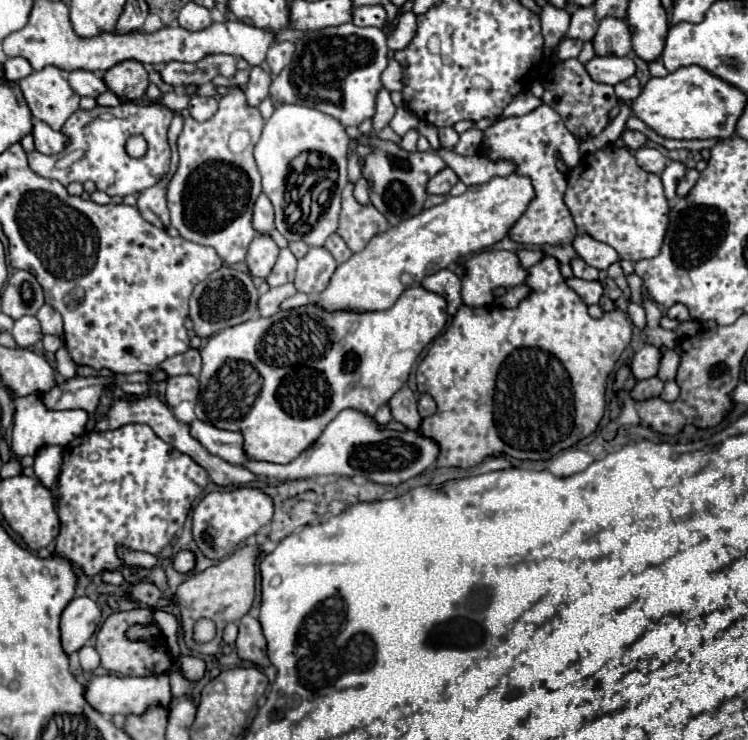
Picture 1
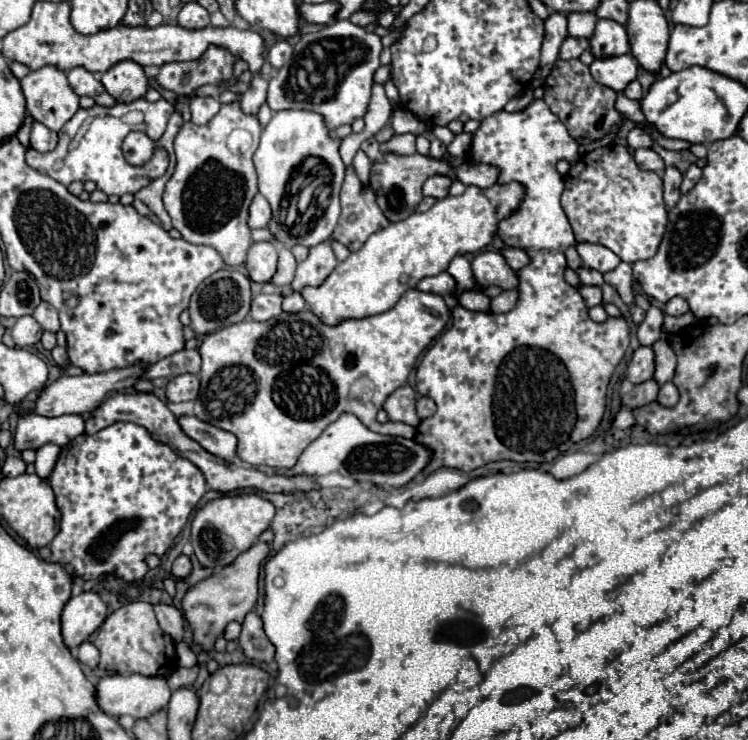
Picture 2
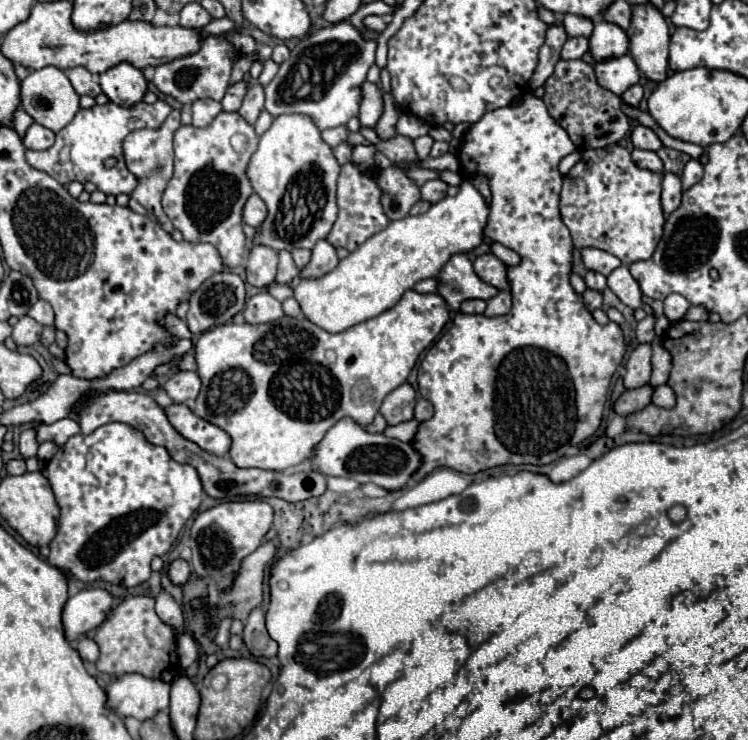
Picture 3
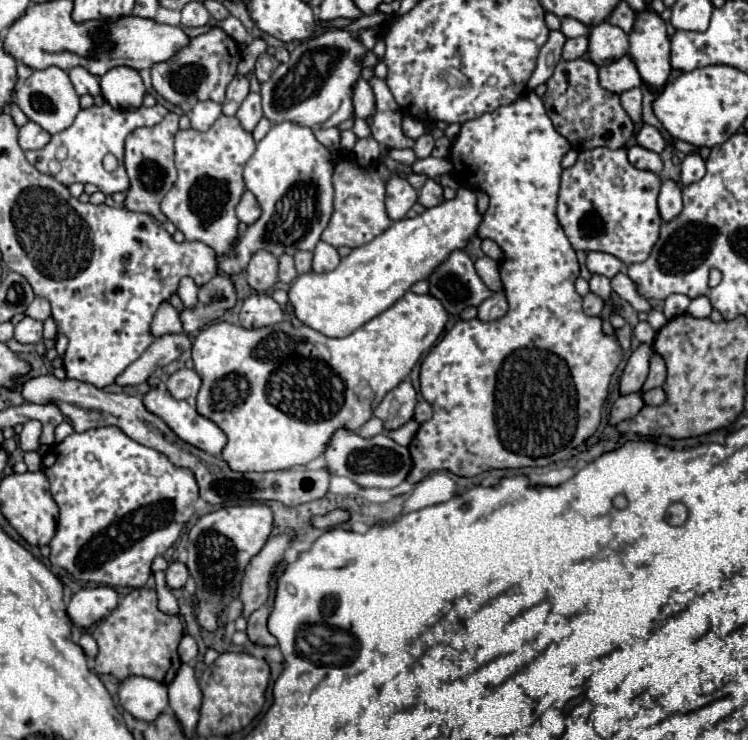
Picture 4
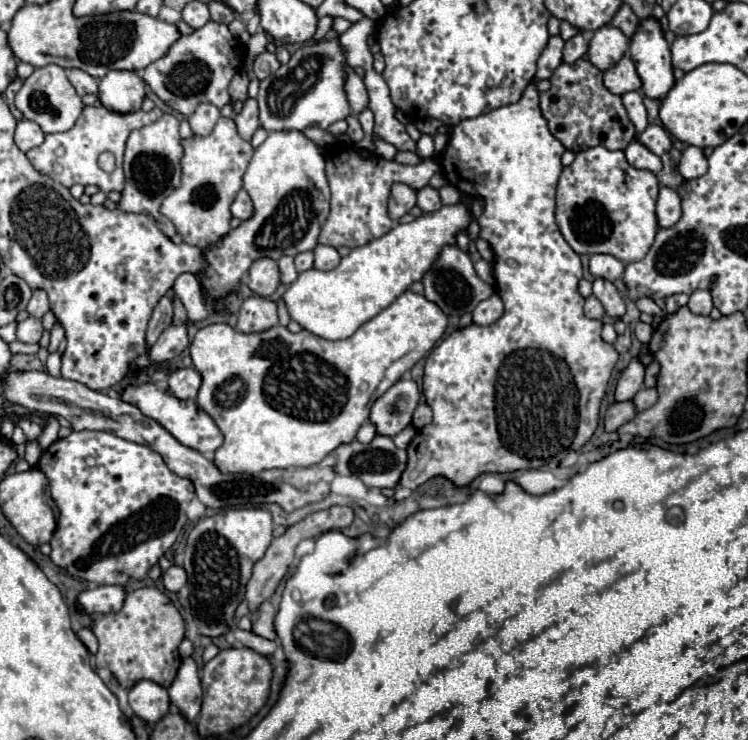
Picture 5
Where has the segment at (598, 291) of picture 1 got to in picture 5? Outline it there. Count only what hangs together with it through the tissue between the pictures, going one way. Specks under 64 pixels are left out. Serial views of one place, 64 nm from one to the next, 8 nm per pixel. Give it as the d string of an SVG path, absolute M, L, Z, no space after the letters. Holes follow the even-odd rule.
M588 296L588 298L586 298L584 314L586 314L588 318L596 318L596 320L600 320L600 318L602 318L604 310L602 310L602 304L600 304L600 300L598 300L596 296Z

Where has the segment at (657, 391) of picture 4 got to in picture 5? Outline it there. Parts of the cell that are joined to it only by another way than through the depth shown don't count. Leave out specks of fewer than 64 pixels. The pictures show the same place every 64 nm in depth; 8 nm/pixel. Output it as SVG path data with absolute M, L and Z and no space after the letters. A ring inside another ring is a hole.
M642 388L642 390L634 396L634 404L636 404L638 410L646 410L646 408L650 408L652 404L656 404L656 400L658 400L658 392L656 392L656 388Z

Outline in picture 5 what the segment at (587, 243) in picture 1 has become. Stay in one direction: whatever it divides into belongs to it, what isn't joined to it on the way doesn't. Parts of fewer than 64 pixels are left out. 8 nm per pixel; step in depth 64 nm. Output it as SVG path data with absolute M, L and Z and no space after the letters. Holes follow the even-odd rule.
M596 254L590 258L590 274L594 278L604 278L604 280L618 280L622 278L624 274L624 262L622 260L616 260L614 256L608 256L608 254Z

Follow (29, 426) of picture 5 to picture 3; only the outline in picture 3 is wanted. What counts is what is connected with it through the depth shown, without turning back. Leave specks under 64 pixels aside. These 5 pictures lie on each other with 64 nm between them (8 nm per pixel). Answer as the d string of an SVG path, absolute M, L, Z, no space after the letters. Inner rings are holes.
M32 428L22 430L22 434L20 434L20 452L22 452L22 456L24 458L34 458L36 450L38 450L38 442L36 442L34 430Z

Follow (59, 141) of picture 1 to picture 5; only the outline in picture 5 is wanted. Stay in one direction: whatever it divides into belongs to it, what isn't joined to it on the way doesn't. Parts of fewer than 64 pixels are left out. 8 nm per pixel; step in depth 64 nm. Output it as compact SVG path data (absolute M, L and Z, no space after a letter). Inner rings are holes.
M20 120L18 122L18 128L16 128L16 146L22 150L22 152L28 152L30 148L36 148L44 142L44 132L38 124L32 124L32 120Z

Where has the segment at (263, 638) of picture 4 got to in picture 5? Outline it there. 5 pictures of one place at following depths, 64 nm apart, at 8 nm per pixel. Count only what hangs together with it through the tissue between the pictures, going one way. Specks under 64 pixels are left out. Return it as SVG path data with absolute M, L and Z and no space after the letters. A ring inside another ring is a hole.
M268 600L264 604L260 604L260 608L256 612L252 612L252 616L250 616L252 632L266 640L276 640L278 636L274 632L274 624L272 624L274 616L276 616L276 608Z

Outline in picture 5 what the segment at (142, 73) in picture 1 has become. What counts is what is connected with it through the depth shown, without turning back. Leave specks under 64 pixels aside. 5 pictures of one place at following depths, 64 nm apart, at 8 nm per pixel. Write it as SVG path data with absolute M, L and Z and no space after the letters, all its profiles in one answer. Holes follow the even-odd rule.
M110 70L100 80L100 102L114 112L134 112L140 110L146 96L144 80L130 70Z

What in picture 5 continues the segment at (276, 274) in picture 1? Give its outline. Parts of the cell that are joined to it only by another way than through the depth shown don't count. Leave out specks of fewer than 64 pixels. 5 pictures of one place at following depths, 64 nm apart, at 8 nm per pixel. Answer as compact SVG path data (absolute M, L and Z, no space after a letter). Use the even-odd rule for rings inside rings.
M282 256L278 260L278 264L280 264L280 282L282 284L292 284L298 276L298 272L294 268L294 258L292 256Z

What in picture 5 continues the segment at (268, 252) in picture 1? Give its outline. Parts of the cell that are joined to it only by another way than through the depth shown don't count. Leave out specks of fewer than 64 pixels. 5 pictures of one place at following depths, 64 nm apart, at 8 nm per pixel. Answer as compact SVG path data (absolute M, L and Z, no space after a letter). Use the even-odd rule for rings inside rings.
M260 258L252 262L248 272L248 288L260 296L272 296L280 284L278 262L272 258Z

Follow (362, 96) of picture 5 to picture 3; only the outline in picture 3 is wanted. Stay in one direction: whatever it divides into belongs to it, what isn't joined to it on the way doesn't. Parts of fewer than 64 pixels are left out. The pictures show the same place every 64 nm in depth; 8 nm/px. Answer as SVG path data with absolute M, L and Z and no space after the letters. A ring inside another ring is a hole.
M366 82L362 90L362 104L360 104L360 122L366 128L376 128L380 120L380 112L384 112L384 98L382 98L382 88L378 84Z

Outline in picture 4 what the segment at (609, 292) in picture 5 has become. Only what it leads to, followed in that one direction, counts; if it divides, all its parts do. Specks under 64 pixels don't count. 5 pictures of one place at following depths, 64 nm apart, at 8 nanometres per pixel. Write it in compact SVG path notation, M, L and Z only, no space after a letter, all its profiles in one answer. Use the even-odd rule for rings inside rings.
M592 274L592 278L590 278L590 290L594 294L598 294L602 300L608 300L610 294L612 294L610 280L606 276L600 276L600 274Z

